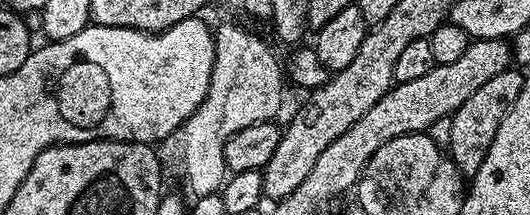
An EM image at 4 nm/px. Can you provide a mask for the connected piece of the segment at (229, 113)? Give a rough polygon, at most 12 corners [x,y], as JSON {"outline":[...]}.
{"outline":[[217,28],[207,98],[185,123],[185,184],[218,191],[231,134],[277,112],[283,64]]}

